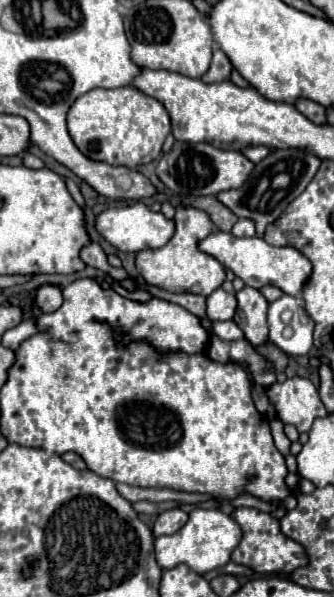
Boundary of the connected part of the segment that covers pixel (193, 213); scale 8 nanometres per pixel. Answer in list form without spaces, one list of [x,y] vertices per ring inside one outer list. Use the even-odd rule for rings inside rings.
[[[177,206],[175,214],[175,234],[167,242],[167,246],[161,246],[159,250],[141,250],[137,254],[135,266],[139,276],[157,288],[169,290],[169,292],[191,292],[209,296],[213,290],[217,290],[225,282],[225,268],[211,258],[211,254],[203,254],[199,250],[199,242],[207,238],[215,230],[215,224],[211,222],[209,214],[197,208],[183,208]]]

